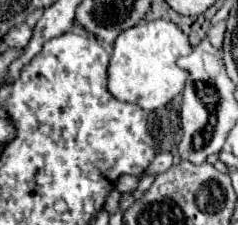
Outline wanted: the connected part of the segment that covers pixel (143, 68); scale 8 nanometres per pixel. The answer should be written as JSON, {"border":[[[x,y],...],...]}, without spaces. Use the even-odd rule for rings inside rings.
{"border":[[[146,21],[118,35],[110,59],[110,93],[116,99],[138,103],[146,111],[162,109],[184,91],[188,71],[176,65],[176,59],[192,51],[188,35],[172,21]]]}

